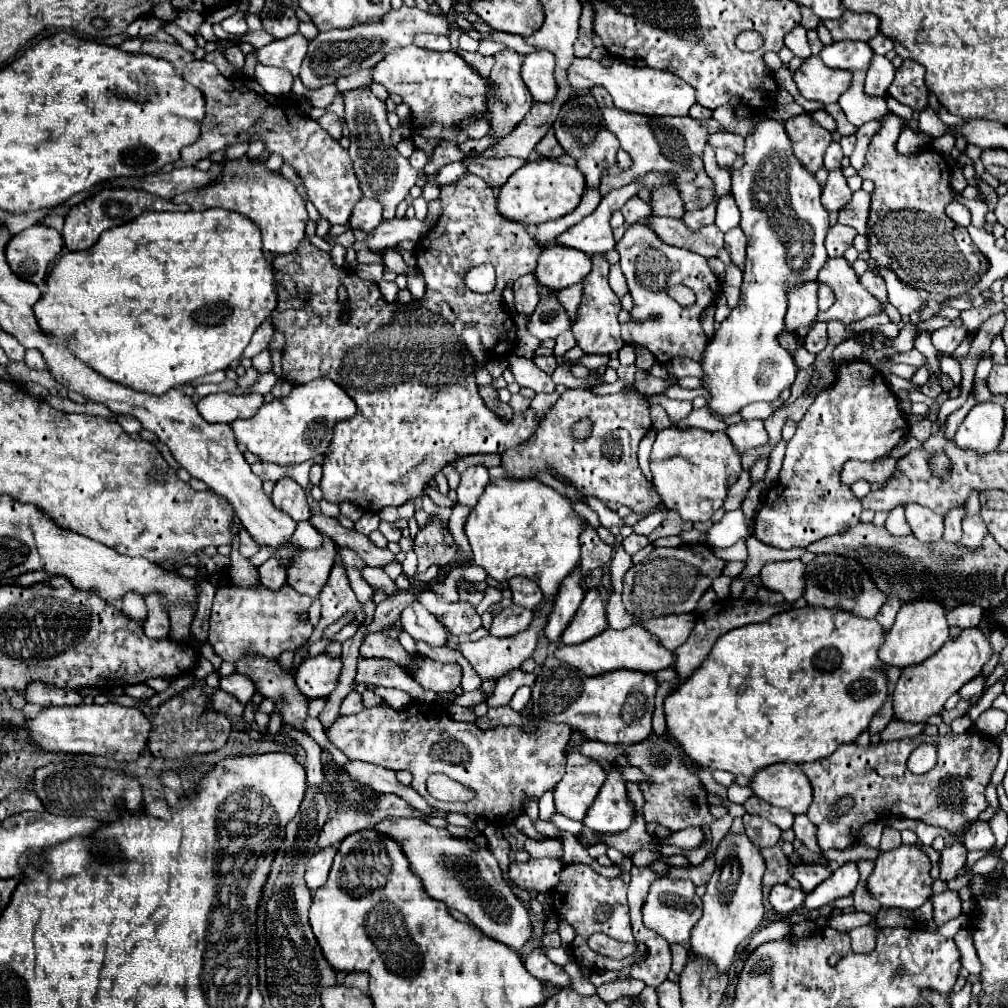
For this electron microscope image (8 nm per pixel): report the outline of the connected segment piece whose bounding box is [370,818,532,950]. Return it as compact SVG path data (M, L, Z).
M386 818L370 828L400 844L412 872L422 880L430 898L466 914L488 938L504 942L514 950L520 950L532 938L530 912L506 884L498 862L488 848L480 848L472 840L456 838L447 829L433 827L420 818Z

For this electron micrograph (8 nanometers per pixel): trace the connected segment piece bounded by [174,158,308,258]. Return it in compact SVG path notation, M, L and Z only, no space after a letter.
M240 158L236 162L222 162L222 170L224 170L224 178L218 184L212 184L210 188L202 188L198 192L186 192L174 196L174 202L180 204L182 196L202 196L204 206L220 206L224 210L238 212L250 218L254 224L258 224L262 232L264 254L268 258L294 252L300 240L304 240L304 232L308 224L308 212L300 194L296 192L296 186L284 180L278 172L268 170L264 164L254 164L252 160L246 158Z

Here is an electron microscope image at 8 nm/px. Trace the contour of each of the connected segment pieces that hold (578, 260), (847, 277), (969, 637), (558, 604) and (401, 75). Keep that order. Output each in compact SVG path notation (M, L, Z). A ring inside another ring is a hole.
M552 246L542 250L534 276L548 290L562 290L582 282L590 272L590 256L572 248Z
M828 258L818 274L818 282L826 282L834 290L836 302L826 312L819 312L808 328L795 334L802 339L816 322L840 320L842 324L854 324L882 312L878 298L858 282L852 266L848 266L844 258Z
M966 628L958 640L950 640L942 650L930 656L930 660L916 664L914 668L904 668L892 692L894 718L904 722L926 722L930 716L940 714L946 700L956 694L966 682L978 676L990 656L992 648L986 634L978 628Z
M574 568L574 572L566 580L562 580L558 598L554 600L554 610L544 628L544 638L548 640L548 646L562 646L560 642L562 632L574 618L582 598L584 598L584 592L580 588L580 568Z
M414 44L390 52L374 68L374 82L384 84L388 92L402 96L410 106L410 138L416 150L422 150L428 158L432 158L442 140L454 144L468 140L462 132L462 120L486 118L486 80L456 52L432 52Z

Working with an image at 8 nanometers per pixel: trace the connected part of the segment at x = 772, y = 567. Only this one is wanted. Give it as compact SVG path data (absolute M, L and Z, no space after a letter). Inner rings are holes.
M800 560L770 562L762 568L762 584L770 590L780 592L788 602L796 602L804 588L804 564Z

